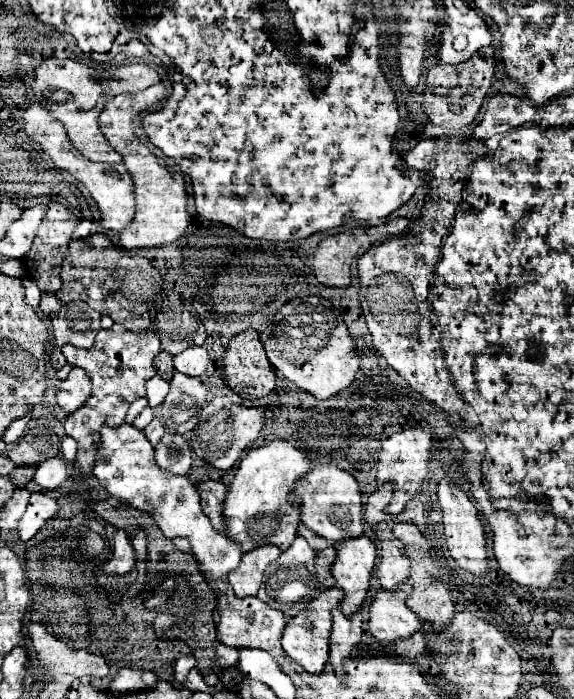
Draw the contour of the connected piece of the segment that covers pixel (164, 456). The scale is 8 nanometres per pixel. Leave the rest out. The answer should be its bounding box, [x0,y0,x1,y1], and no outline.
[155,433,191,475]

